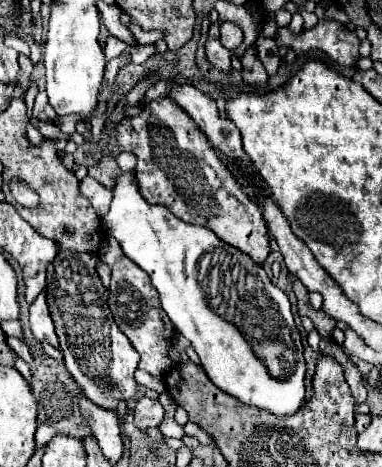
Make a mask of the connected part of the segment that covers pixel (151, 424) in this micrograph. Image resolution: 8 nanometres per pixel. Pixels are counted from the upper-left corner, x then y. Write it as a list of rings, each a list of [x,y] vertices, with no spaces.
[[[147,396],[137,400],[137,406],[133,410],[135,414],[135,426],[139,430],[143,428],[157,428],[163,420],[163,406],[157,400],[151,400]]]

